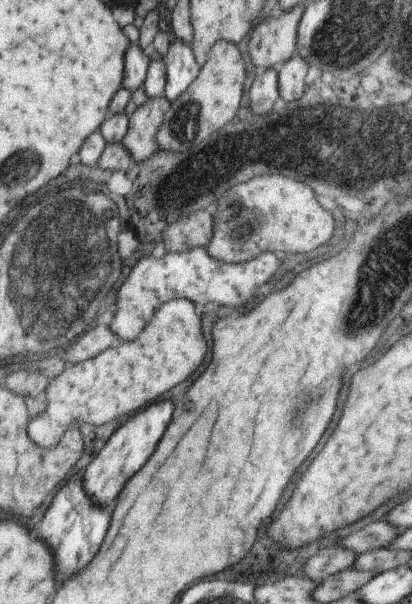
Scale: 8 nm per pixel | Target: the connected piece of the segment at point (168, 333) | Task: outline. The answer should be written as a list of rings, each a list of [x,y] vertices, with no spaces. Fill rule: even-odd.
[[[188,299],[165,302],[155,310],[138,340],[126,341],[120,348],[110,348],[102,358],[98,356],[94,360],[67,366],[46,387],[41,397],[47,399],[44,414],[40,414],[40,420],[34,418],[28,424],[28,436],[38,446],[54,448],[72,423],[102,426],[110,420],[126,420],[126,416],[134,416],[134,412],[146,408],[146,404],[154,404],[160,394],[166,394],[184,382],[208,354],[202,336],[202,319],[194,306]]]

